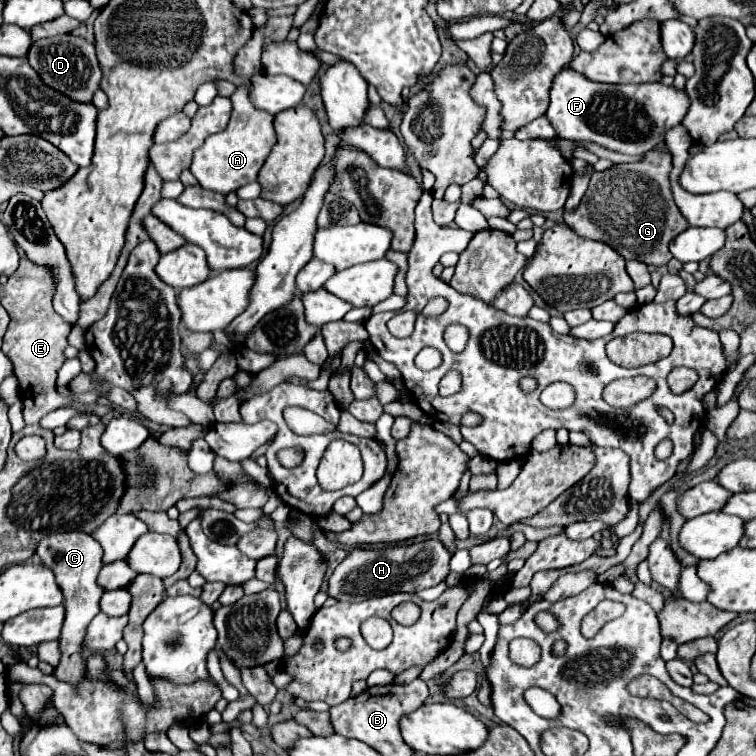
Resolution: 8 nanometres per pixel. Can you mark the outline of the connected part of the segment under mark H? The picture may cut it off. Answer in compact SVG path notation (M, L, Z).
M428 537L412 545L394 545L380 549L352 549L346 559L334 569L328 579L328 595L338 601L358 603L372 597L382 597L388 593L416 593L438 585L450 573L450 553L442 547L438 537Z

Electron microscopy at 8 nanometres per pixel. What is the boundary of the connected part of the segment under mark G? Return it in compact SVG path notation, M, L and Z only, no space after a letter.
M658 149L648 151L642 161L614 165L612 169L602 171L602 173L594 171L590 177L590 187L580 201L580 207L574 213L564 213L564 221L578 235L610 245L624 259L638 259L638 261L642 261L646 265L654 265L654 267L666 265L672 259L672 255L668 251L670 241L678 233L682 233L684 229L690 227L674 203L670 183L668 183L668 173L670 173L670 153L658 151Z

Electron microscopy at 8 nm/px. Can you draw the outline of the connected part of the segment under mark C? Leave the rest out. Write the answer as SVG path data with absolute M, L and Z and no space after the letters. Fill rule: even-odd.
M64 531L42 539L36 553L40 561L56 573L58 587L62 589L66 599L64 601L66 619L60 635L62 659L60 665L56 667L56 679L74 685L80 683L84 677L84 663L80 653L82 653L82 639L86 635L86 627L100 613L100 597L104 593L102 587L98 587L98 571L102 569L102 547L92 535L84 531Z

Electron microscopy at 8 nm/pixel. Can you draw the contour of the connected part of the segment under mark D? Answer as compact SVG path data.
M58 35L58 37L34 41L32 47L30 47L30 51L28 51L28 61L40 73L40 77L42 77L42 81L46 85L50 85L56 91L72 97L74 101L90 103L94 91L100 87L102 71L98 67L94 45L88 43L82 37Z

